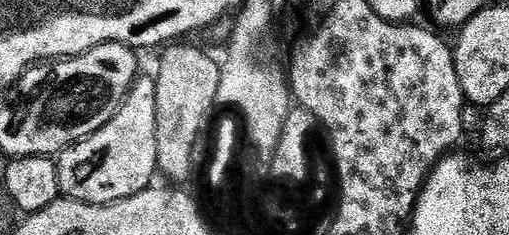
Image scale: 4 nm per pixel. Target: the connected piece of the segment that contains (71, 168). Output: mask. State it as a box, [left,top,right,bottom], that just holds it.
[55,83,157,206]

